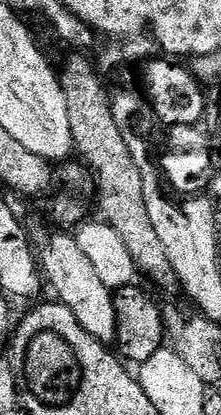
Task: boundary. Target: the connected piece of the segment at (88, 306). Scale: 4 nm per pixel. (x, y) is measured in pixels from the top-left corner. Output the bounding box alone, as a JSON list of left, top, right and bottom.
[41,234,117,346]

